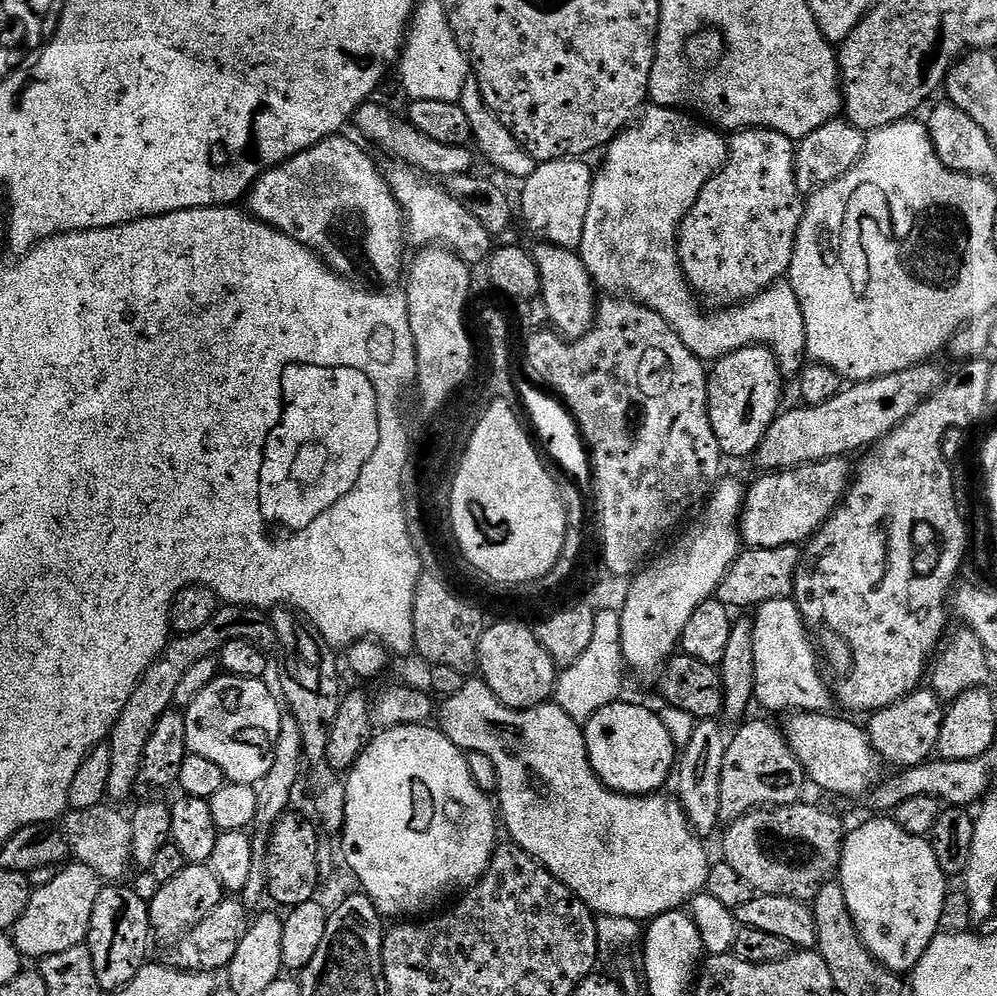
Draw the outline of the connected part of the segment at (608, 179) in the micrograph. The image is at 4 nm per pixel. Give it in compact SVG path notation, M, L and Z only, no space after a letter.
M648 106L639 113L635 124L625 128L607 145L604 154L604 169L595 173L592 182L590 206L586 209L586 230L582 230L582 242L578 249L597 289L612 298L637 301L666 318L678 338L682 338L684 345L701 362L715 362L752 344L763 344L775 354L785 377L795 377L806 360L806 326L802 306L798 306L798 298L791 284L777 282L748 300L717 311L720 312L717 316L707 316L700 309L701 301L689 288L680 269L680 259L676 253L680 227L694 202L698 202L698 194L702 194L706 182L710 182L710 178L727 162L728 140L717 129L681 109Z

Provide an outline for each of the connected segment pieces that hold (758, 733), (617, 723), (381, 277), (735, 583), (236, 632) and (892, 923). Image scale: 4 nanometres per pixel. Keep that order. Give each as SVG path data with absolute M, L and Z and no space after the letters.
M751 720L741 723L736 737L728 740L726 758L722 762L720 819L724 822L741 820L748 812L769 806L794 804L803 797L800 795L806 785L804 768L788 745L783 731L764 720Z
M624 703L606 706L586 722L584 741L590 766L612 792L650 796L659 793L667 780L669 783L678 764L678 749L655 711L652 713L640 704Z
M344 134L332 136L284 164L263 172L246 197L246 208L257 220L277 228L315 252L325 266L331 272L337 272L342 279L363 282L368 286L392 286L402 276L400 259L404 256L404 213L385 175L376 169L371 158L354 141L346 137Z
M795 544L781 548L748 548L741 551L730 566L726 578L716 591L715 599L722 601L730 610L755 610L766 602L789 599L796 586L796 570L801 563L802 552Z
M223 605L214 618L190 635L171 639L163 654L148 668L123 708L115 726L109 733L108 745L111 750L110 775L107 797L120 802L129 800L135 793L138 773L141 770L141 758L145 753L147 739L153 733L158 718L171 709L174 691L182 680L182 675L190 670L194 663L217 655L230 641L246 641L261 650L271 649L275 645L275 636L271 619L258 608L242 608L236 605Z
M872 818L876 820L868 820L861 828L856 828L847 833L844 837L844 849L840 852L840 867L838 869L838 879L842 886L842 894L846 896L846 906L850 918L856 927L856 933L859 934L860 940L866 946L866 950L872 957L878 961L880 965L888 969L889 972L897 974L911 973L916 963L922 958L922 954L926 954L926 950L930 946L930 942L941 931L940 919L944 916L944 899L948 896L949 877L945 876L942 866L938 866L938 858L934 858L934 850L931 843L923 836L911 836L906 834L906 830L902 830L900 825L892 818Z

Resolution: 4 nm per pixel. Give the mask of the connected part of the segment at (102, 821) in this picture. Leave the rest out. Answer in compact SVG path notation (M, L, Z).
M107 806L94 809L69 811L62 820L62 831L68 843L69 853L79 863L90 866L104 882L120 882L127 874L132 861L132 826L127 815L115 812Z

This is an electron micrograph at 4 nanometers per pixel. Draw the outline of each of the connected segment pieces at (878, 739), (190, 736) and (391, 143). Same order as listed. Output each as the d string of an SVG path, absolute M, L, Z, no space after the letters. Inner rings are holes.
M914 691L906 698L871 713L869 720L872 721L866 724L868 740L885 765L893 764L891 767L896 770L913 768L925 763L936 752L945 711L945 705L935 692Z
M217 675L216 679L210 682L210 686L206 686L206 690L202 690L202 694L198 694L198 698L194 698L194 702L188 705L184 712L189 753L201 755L207 761L214 762L214 765L222 770L225 781L255 786L259 780L266 778L266 774L270 774L270 766L274 766L282 704L277 693L272 693L264 684L266 683L263 679Z
M377 102L363 104L356 112L354 117L354 128L361 132L370 143L376 148L381 148L388 156L393 156L393 161L407 166L417 174L423 174L425 177L436 178L432 176L441 176L447 178L450 176L467 176L473 171L472 156L474 152L468 146L446 146L442 142L437 142L435 138L429 138L427 134L422 134L413 124L408 123L407 119L395 116L388 108L383 108Z

